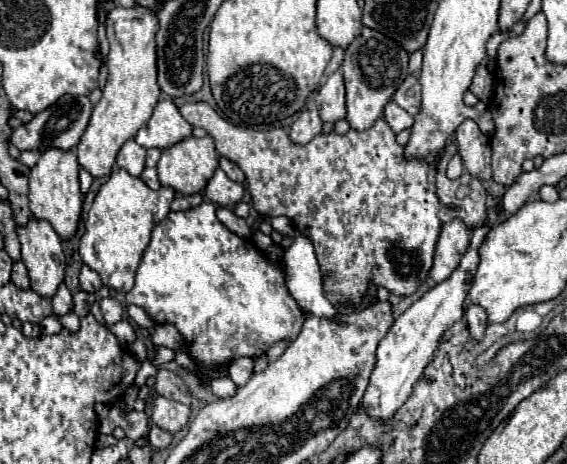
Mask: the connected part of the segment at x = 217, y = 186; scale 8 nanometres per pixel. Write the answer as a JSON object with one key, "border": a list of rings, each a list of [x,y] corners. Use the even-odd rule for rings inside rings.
{"border":[[[220,168],[214,172],[214,176],[210,178],[210,182],[204,190],[204,196],[210,202],[214,202],[218,206],[224,206],[224,208],[230,208],[230,206],[238,204],[242,200],[242,194],[244,194],[242,184],[232,182]]]}

